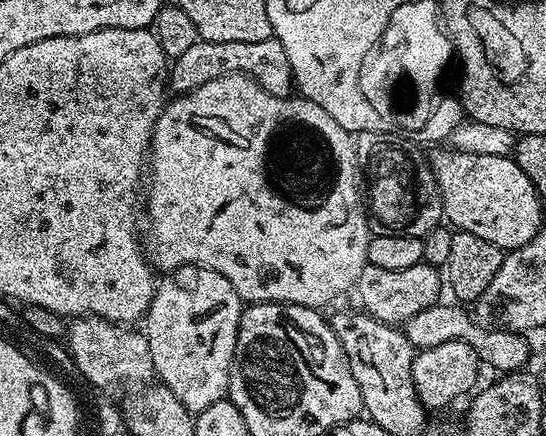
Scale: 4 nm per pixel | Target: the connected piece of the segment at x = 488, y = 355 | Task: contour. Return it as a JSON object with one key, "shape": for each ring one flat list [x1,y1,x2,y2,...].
{"shape":[[438,302,427,306,427,310,419,310,403,325,405,336,411,342,414,350,430,348,431,346,443,346,443,342,455,342,462,340,472,346,477,352,477,359,482,365,493,368,502,368,502,373,508,374,524,369,529,360,529,344,525,341,526,337,519,332,511,332,507,328,500,326,488,326,484,328,481,324,476,324,467,313,464,312,462,305,457,302,445,304]]}

